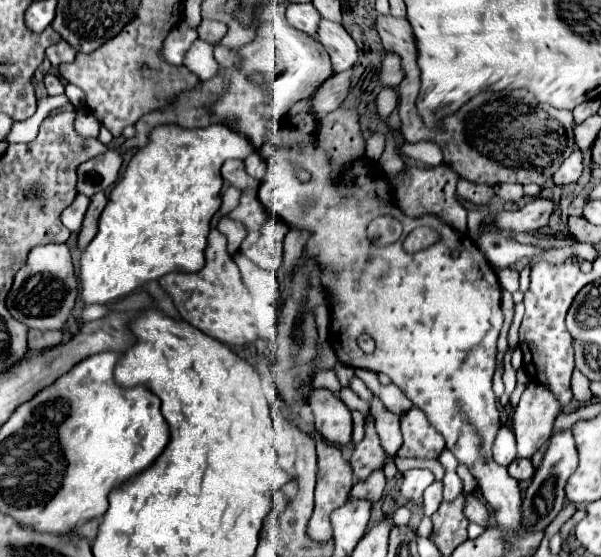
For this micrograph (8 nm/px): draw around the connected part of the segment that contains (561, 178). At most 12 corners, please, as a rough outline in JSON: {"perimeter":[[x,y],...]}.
{"perimeter":[[576,150],[552,176],[562,186],[576,182],[584,168],[582,152]]}

